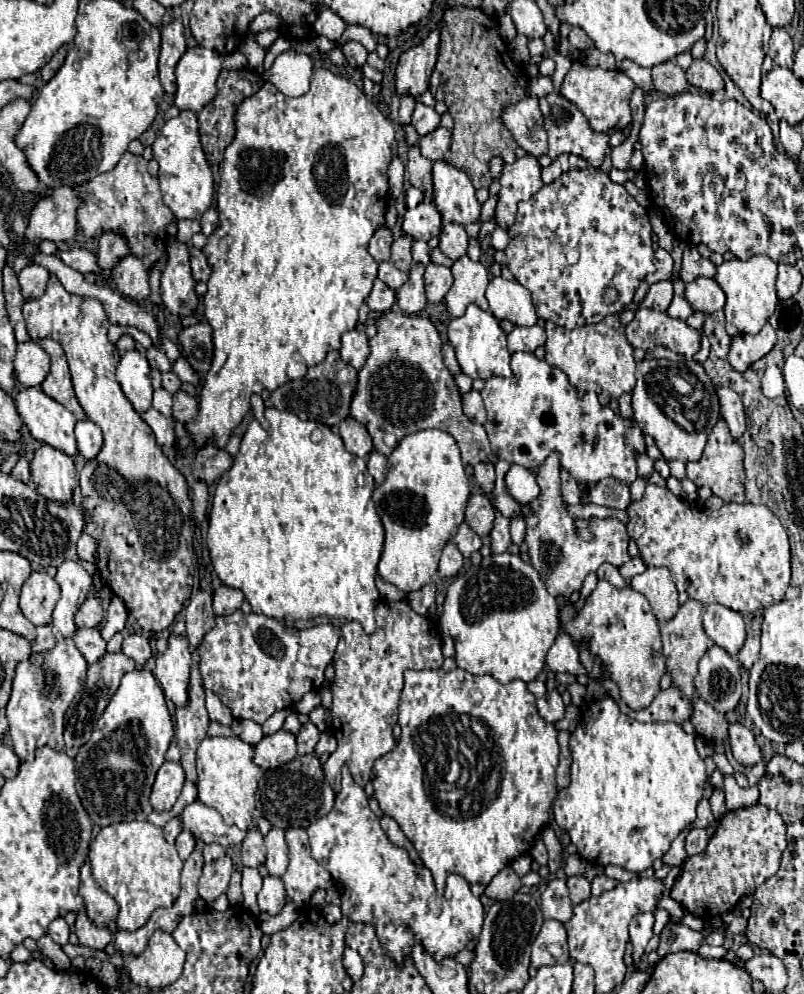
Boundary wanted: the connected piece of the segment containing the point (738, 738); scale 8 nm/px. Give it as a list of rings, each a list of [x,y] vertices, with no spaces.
[[[730,723],[728,741],[734,753],[734,759],[744,767],[752,767],[762,761],[762,751],[754,739],[754,733],[742,723]]]

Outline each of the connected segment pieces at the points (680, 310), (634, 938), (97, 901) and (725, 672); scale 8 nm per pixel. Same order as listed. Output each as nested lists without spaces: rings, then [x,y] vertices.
[[[674,295],[668,311],[666,311],[670,317],[680,317],[680,319],[688,319],[692,315],[692,307],[688,305],[688,301],[684,297],[678,297]]]
[[[644,912],[636,915],[630,923],[630,943],[634,945],[634,963],[642,961],[644,955],[644,947],[648,944],[653,933],[653,925],[655,922],[654,913]]]
[[[88,861],[82,865],[80,875],[82,875],[80,895],[82,895],[82,899],[84,899],[88,917],[90,917],[96,925],[108,927],[110,931],[116,931],[116,921],[114,921],[114,919],[116,919],[116,913],[118,913],[116,901],[94,883]]]
[[[714,645],[700,659],[694,685],[702,701],[728,715],[740,701],[740,667],[722,647]]]

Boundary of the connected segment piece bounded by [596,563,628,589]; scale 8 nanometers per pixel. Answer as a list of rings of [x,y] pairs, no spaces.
[[[602,563],[600,565],[600,569],[596,571],[596,575],[598,575],[598,579],[604,579],[604,581],[608,581],[610,585],[614,585],[614,587],[618,587],[618,589],[624,589],[628,583],[622,579],[622,575],[618,573],[618,569],[614,567],[614,565],[610,565],[610,563]]]

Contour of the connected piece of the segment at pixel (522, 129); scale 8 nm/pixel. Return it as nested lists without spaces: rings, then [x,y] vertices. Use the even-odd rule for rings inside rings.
[[[524,97],[516,105],[506,107],[502,121],[526,153],[534,157],[548,153],[548,133],[544,129],[544,117],[540,113],[538,97]]]

